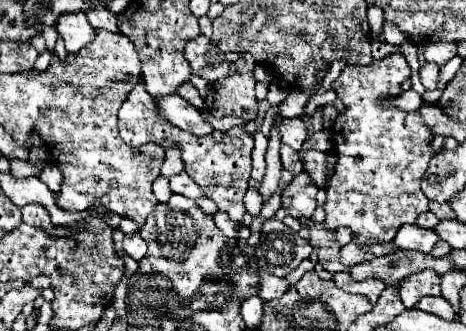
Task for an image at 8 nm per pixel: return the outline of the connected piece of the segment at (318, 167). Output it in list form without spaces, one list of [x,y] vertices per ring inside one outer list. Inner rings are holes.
[[[308,149],[302,157],[306,173],[312,175],[314,183],[318,187],[324,187],[324,183],[326,183],[326,157],[328,157],[328,153],[322,153],[316,149]]]

